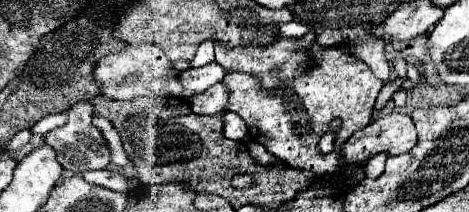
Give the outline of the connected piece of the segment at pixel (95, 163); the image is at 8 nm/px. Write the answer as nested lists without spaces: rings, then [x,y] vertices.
[[[78,102],[68,112],[68,122],[64,126],[54,128],[50,134],[44,136],[44,144],[56,150],[56,158],[62,164],[62,168],[72,170],[74,174],[82,174],[86,170],[102,170],[110,164],[110,152],[106,146],[104,136],[98,128],[92,126],[92,104],[90,102]]]

